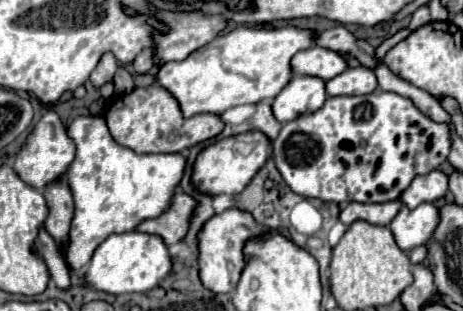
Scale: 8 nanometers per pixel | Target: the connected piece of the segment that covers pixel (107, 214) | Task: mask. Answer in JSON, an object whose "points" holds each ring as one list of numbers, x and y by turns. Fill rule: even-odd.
{"points":[[77,117,69,127,69,137,77,145,75,161,66,178,74,201,74,216,65,261,71,275,85,267,95,249,113,233,133,231,141,221,155,219,171,205,173,193,183,177,187,157,181,153,139,155,113,141,105,117]]}

